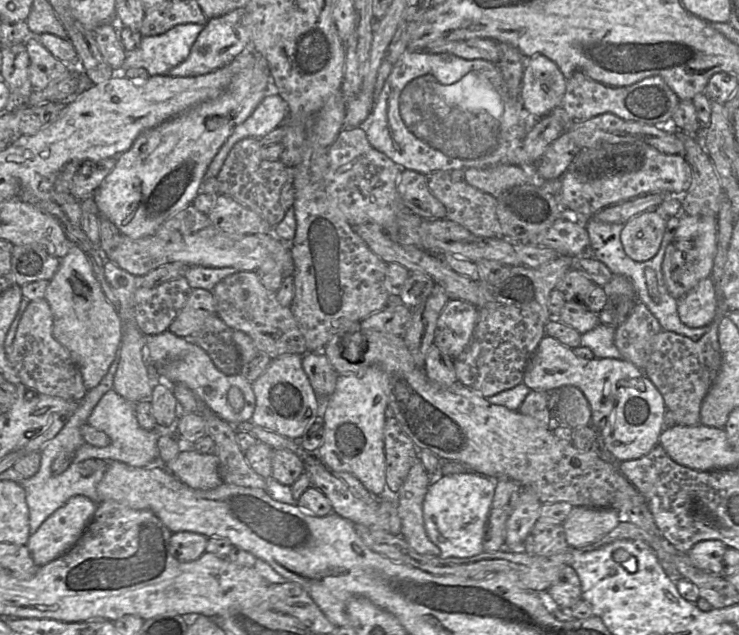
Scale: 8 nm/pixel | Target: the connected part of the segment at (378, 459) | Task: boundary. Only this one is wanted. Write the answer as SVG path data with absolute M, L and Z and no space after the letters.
M372 365L364 374L339 375L323 416L324 441L317 449L317 457L328 469L351 473L375 495L381 495L386 487L384 426L387 405L386 377L380 366Z

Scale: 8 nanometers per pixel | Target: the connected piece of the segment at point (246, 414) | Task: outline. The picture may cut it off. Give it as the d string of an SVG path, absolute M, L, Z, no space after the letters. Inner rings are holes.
M168 329L160 334L145 335L144 362L151 377L160 381L167 378L169 381L182 382L187 385L216 415L229 424L238 424L250 421L255 409L255 394L252 383L238 373L227 375L221 372L213 363L205 350L189 342L187 337L180 337ZM232 387L237 387L244 396L244 406L240 411L235 411L227 401L227 392Z

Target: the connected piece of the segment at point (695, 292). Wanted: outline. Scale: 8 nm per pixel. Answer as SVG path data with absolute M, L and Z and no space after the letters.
M711 277L702 279L677 300L677 311L683 324L690 328L710 326L717 308L717 287Z

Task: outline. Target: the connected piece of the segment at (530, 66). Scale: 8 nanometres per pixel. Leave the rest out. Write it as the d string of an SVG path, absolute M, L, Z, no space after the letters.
M543 55L527 59L520 89L520 100L530 117L538 120L559 107L567 79L558 66Z

